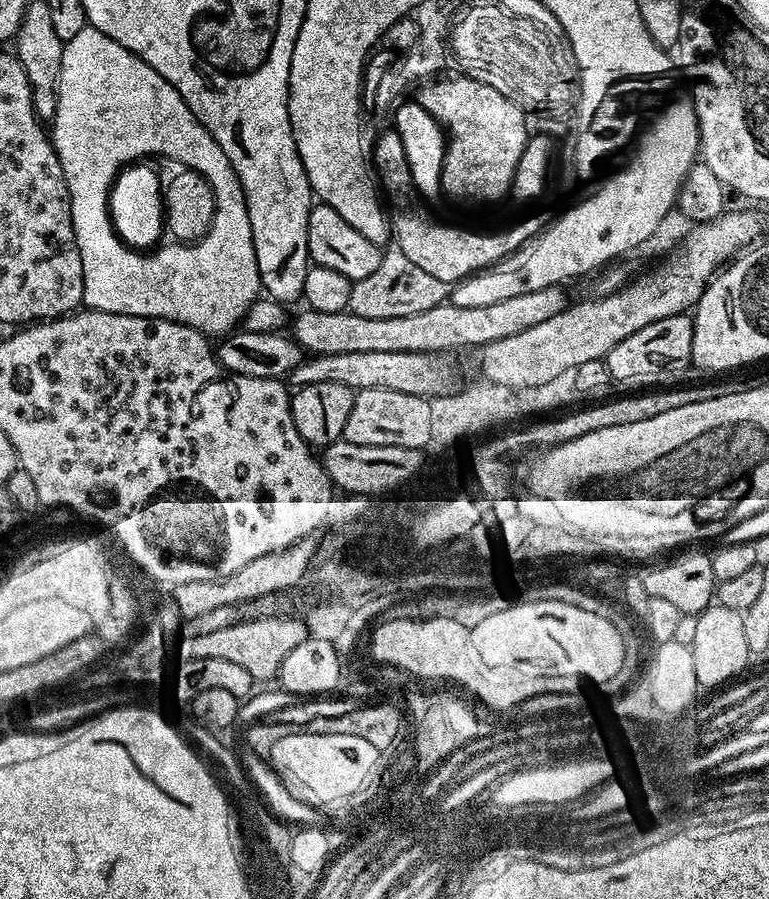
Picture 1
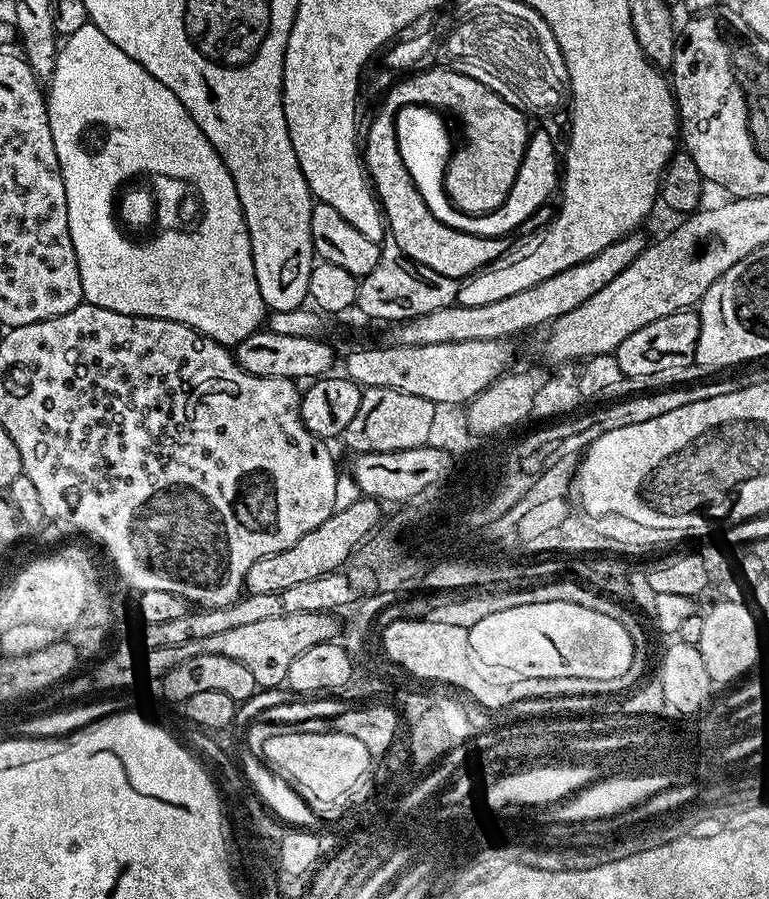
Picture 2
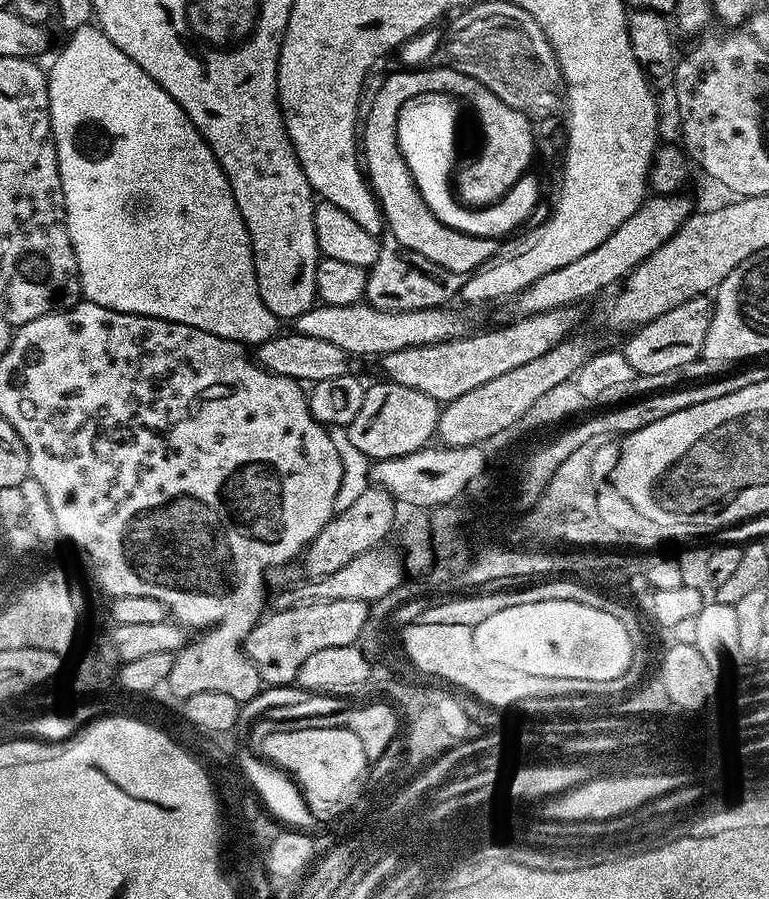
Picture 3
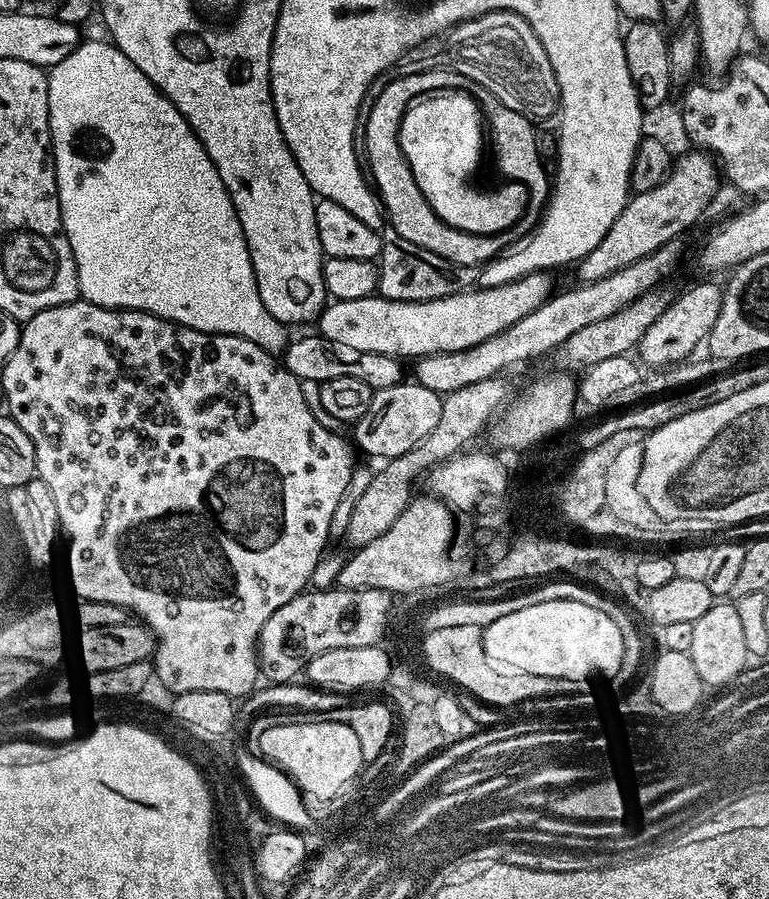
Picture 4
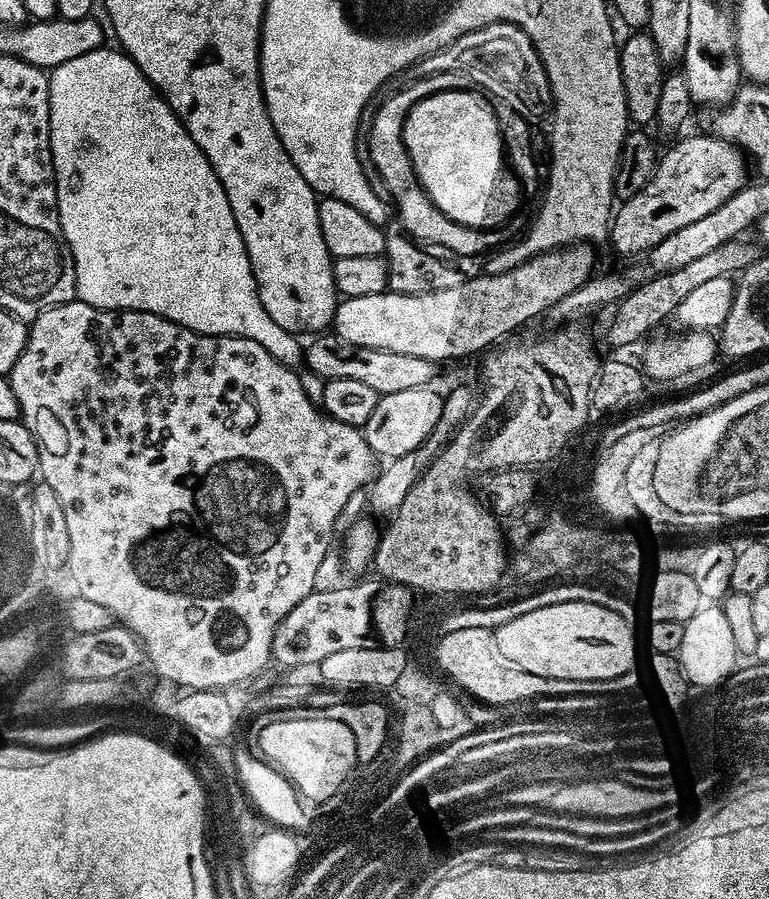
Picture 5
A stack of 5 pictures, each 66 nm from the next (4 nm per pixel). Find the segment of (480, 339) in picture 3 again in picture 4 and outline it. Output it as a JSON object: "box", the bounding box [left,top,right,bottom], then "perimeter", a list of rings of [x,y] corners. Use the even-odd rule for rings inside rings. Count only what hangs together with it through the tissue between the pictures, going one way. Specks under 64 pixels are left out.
{"box":[415,239,684,394],"perimeter":[[[683,239],[671,240],[658,250],[638,258],[638,262],[630,262],[630,266],[622,266],[622,270],[614,270],[614,274],[606,274],[606,278],[598,278],[598,282],[577,283],[577,288],[568,288],[565,292],[557,291],[548,297],[547,302],[538,306],[526,318],[518,318],[514,326],[494,334],[494,338],[486,338],[486,342],[478,342],[466,350],[439,352],[433,356],[421,356],[415,361],[415,383],[426,386],[426,390],[434,390],[447,394],[454,390],[462,390],[462,386],[471,386],[474,382],[482,382],[491,376],[507,373],[507,368],[515,364],[524,364],[527,360],[536,360],[539,356],[547,357],[570,334],[590,326],[590,322],[598,322],[602,318],[610,318],[610,314],[618,314],[622,306],[634,302],[642,294],[661,285],[666,276],[680,264],[684,256]]]}

